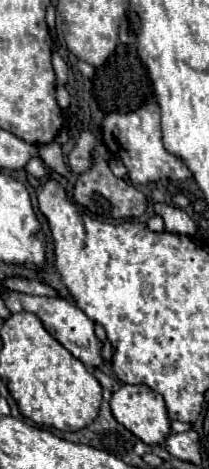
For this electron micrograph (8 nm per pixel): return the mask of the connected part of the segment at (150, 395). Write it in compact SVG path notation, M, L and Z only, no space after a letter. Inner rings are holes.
M122 385L110 399L112 415L146 445L162 445L170 433L170 419L160 393L148 385Z

